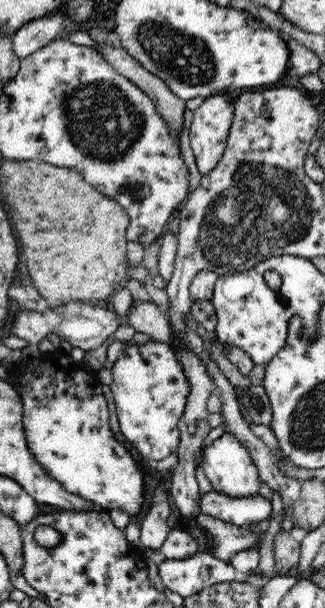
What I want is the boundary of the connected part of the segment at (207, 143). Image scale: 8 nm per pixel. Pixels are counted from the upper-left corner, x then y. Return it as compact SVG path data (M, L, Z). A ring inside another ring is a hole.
M212 95L194 111L189 139L202 177L218 165L225 150L233 121L236 98L232 95Z

